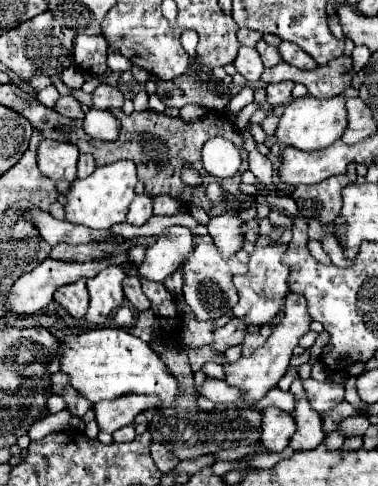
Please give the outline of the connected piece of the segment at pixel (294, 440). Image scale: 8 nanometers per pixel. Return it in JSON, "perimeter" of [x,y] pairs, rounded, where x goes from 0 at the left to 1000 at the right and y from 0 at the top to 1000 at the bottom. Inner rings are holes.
{"perimeter":[[[783,778],[767,794],[767,807],[788,819],[783,844],[772,848],[778,864],[783,864],[783,893],[767,901],[767,918],[778,926],[825,926],[841,914],[852,914],[852,905],[862,901],[862,893],[852,889],[852,864],[847,852],[836,844],[820,840],[820,831],[804,819],[804,798],[799,798],[799,782]]]}

